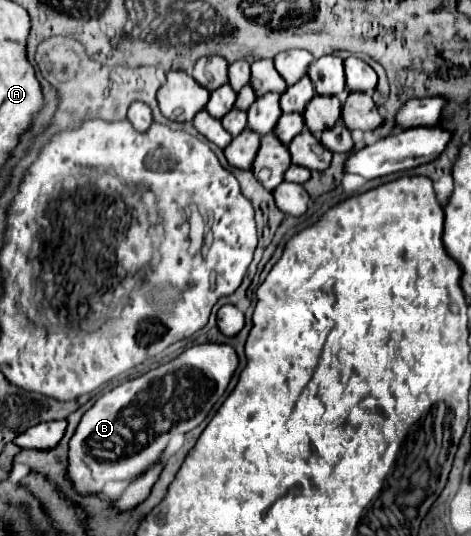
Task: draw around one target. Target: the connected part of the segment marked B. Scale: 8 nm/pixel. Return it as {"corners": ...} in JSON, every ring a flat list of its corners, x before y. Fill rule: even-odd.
{"corners":[[227,343,193,345,177,359,103,393,81,417,69,441,67,477,73,489,79,495,95,495,109,481,133,479,149,469,173,435,195,429,209,415,237,365,239,357]]}

